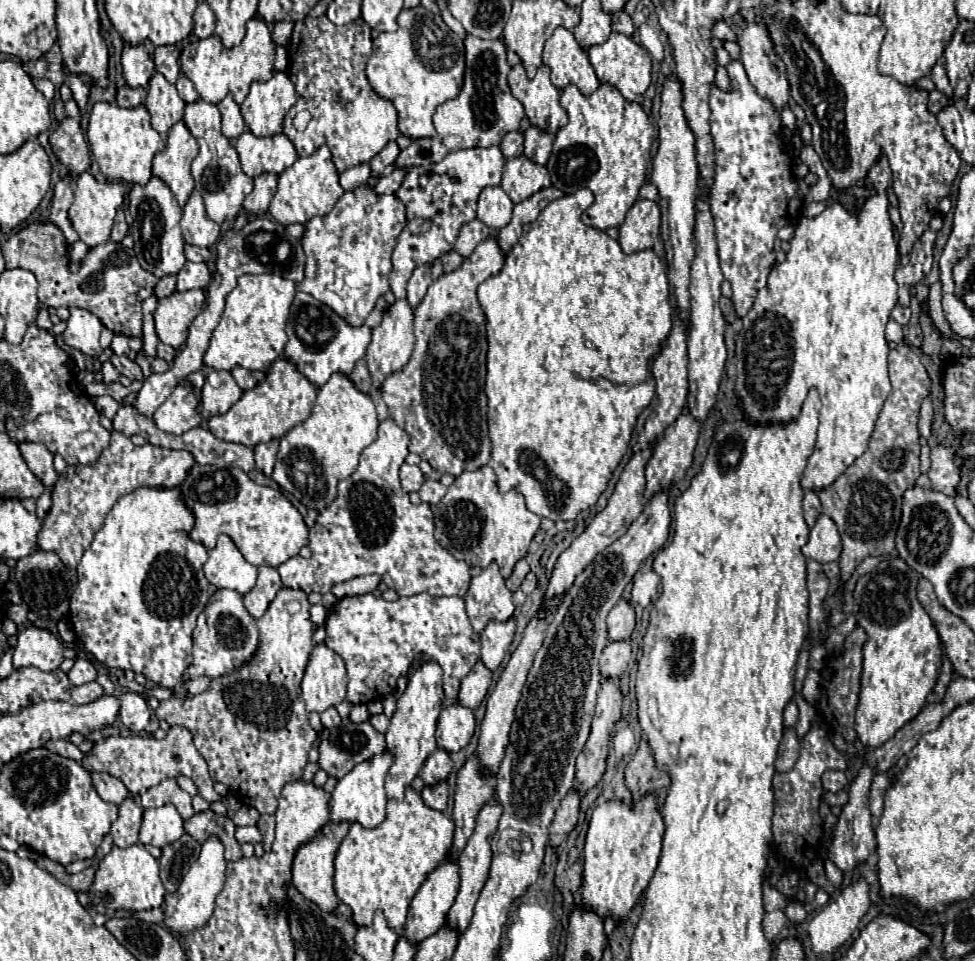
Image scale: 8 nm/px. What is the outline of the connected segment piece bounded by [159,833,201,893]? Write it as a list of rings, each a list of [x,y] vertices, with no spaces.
[[[187,833],[181,839],[177,839],[175,843],[165,845],[161,849],[161,857],[159,857],[161,873],[159,875],[161,875],[163,887],[167,889],[167,893],[175,893],[175,889],[179,887],[187,869],[199,857],[199,851],[201,851],[201,845]]]

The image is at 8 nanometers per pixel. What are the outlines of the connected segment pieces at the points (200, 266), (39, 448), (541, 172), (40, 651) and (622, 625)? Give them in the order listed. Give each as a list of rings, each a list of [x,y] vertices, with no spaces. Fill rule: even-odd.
[[[187,261],[177,277],[179,277],[177,291],[205,289],[211,283],[211,271],[209,271],[207,263],[191,263],[191,261]]]
[[[21,443],[19,449],[29,469],[35,473],[35,477],[47,489],[51,489],[55,485],[55,469],[53,469],[53,455],[49,453],[49,449],[43,443]]]
[[[525,155],[505,161],[501,187],[511,197],[513,203],[521,203],[539,189],[545,189],[549,185],[551,181],[547,169],[543,165],[535,165]]]
[[[29,625],[17,635],[17,645],[13,653],[13,667],[41,667],[43,671],[55,671],[63,661],[63,641],[41,627]]]
[[[619,601],[607,615],[607,637],[609,641],[623,641],[635,629],[635,611],[627,601]]]

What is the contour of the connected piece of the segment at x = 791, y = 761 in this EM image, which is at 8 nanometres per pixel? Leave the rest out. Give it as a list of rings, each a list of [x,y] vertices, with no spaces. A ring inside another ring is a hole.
[[[787,729],[785,735],[783,735],[783,741],[779,745],[779,755],[777,755],[777,761],[775,761],[775,769],[777,771],[787,771],[787,769],[793,769],[797,757],[799,757],[799,739],[797,739],[797,733],[795,729]]]

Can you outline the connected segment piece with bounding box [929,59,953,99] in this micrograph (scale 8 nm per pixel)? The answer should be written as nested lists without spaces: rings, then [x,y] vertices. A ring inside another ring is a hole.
[[[943,59],[935,63],[935,67],[931,69],[931,75],[929,75],[935,83],[935,87],[945,93],[949,99],[953,99],[953,87],[949,85],[949,79],[947,79],[947,71],[945,71],[945,65],[943,65]]]

